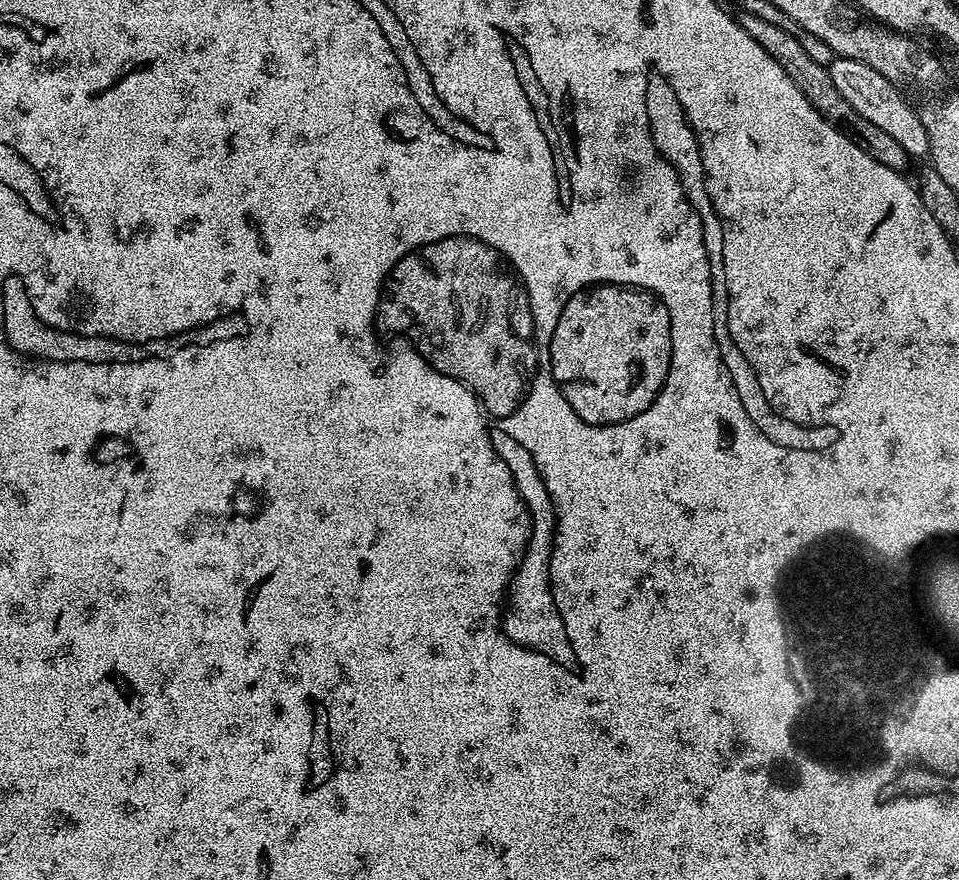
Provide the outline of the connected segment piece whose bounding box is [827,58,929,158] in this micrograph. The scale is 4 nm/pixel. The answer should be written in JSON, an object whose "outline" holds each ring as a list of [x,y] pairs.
{"outline":[[[833,59],[827,65],[827,70],[838,94],[842,94],[842,98],[846,98],[846,102],[850,102],[850,106],[854,106],[854,110],[862,114],[862,118],[866,118],[866,122],[874,122],[874,126],[879,126],[881,130],[886,130],[886,134],[891,134],[898,146],[908,152],[909,157],[924,158],[929,155],[926,129],[920,121],[920,113],[900,97],[902,92],[897,85],[882,78],[878,70],[870,70],[870,66],[857,60]]]}

